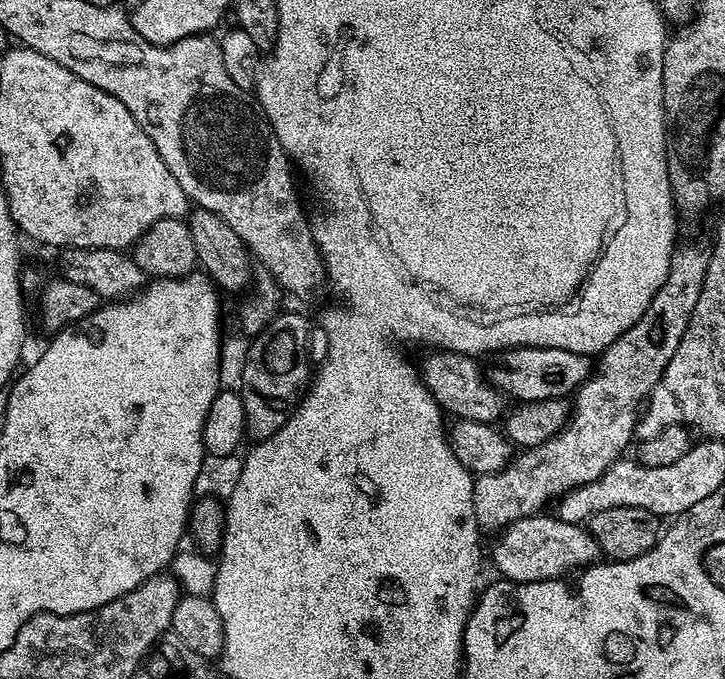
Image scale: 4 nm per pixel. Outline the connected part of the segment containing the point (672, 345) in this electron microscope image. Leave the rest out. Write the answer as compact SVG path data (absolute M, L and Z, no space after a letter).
M688 244L685 248L677 247L668 267L668 277L654 294L650 306L646 306L642 318L638 318L638 322L634 322L630 330L623 332L609 348L599 353L594 364L594 374L588 377L583 386L576 389L568 427L563 428L545 444L521 451L502 471L473 479L474 514L481 529L503 530L522 518L543 513L547 509L544 507L548 500L555 501L575 488L584 487L602 478L602 474L606 474L608 468L625 455L624 447L636 436L638 413L646 398L652 395L658 381L664 377L670 358L674 358L674 350L678 350L678 342L682 342L682 334L686 334L686 326L694 314L694 306L698 306L698 294L702 292L706 278L709 255L707 247L699 248L696 244Z

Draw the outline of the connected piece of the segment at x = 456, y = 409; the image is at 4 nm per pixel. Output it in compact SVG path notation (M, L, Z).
M436 350L422 364L422 379L430 394L440 403L441 409L456 420L473 420L483 424L495 425L505 415L506 397L500 389L489 384L485 373L475 359L462 352Z

